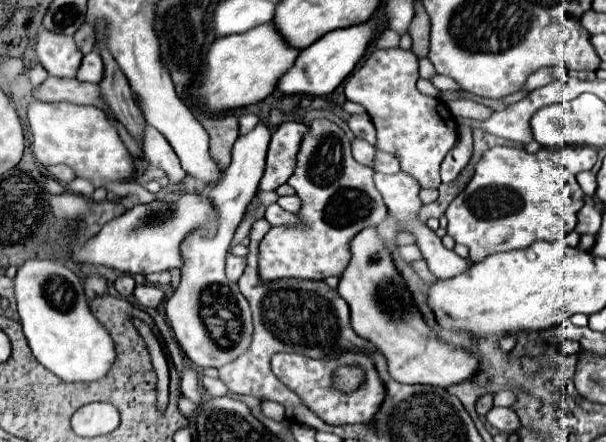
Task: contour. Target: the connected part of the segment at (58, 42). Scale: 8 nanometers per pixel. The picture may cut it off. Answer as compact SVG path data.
M41 29L37 33L33 49L37 53L39 63L53 77L75 77L83 59L83 53L79 51L73 37L47 29Z

